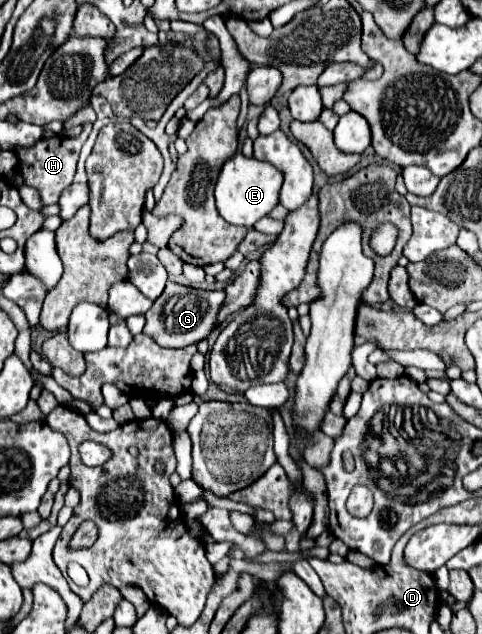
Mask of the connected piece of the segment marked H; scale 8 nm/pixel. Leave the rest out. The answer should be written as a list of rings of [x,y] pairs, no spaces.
[[[86,123],[78,137],[66,137],[66,135],[56,135],[56,137],[50,137],[50,139],[44,137],[34,147],[16,151],[18,161],[20,161],[20,165],[18,165],[20,175],[24,177],[26,185],[30,185],[30,187],[40,191],[40,197],[42,197],[44,205],[56,203],[60,193],[72,183],[72,179],[76,175],[76,163],[78,163],[80,149],[82,149],[84,141],[88,139],[90,131],[92,131],[92,123]]]

